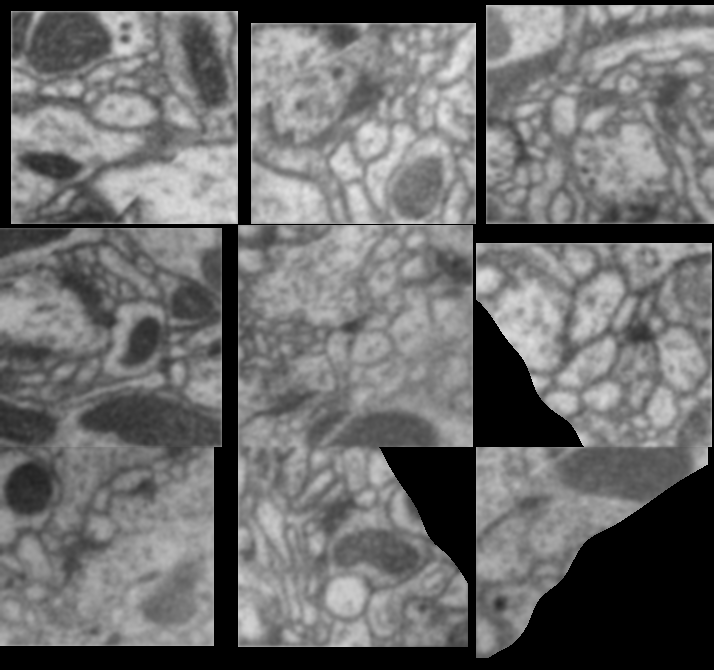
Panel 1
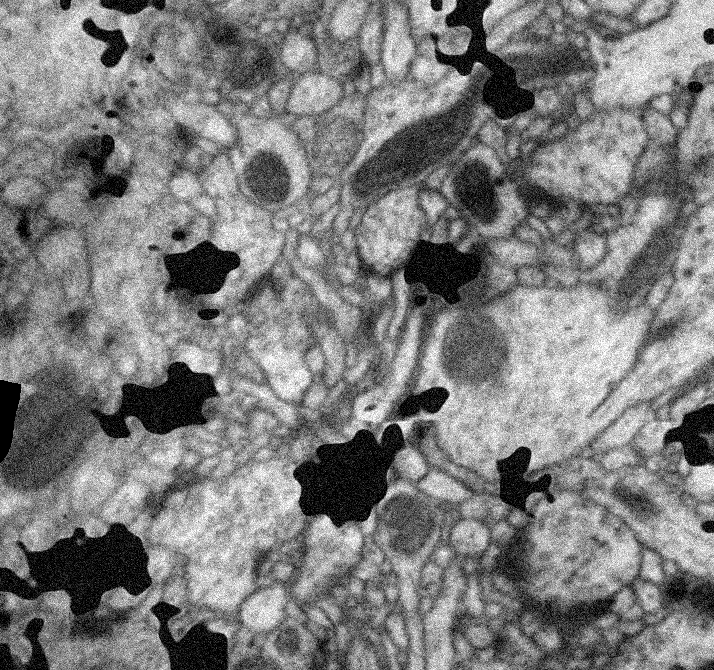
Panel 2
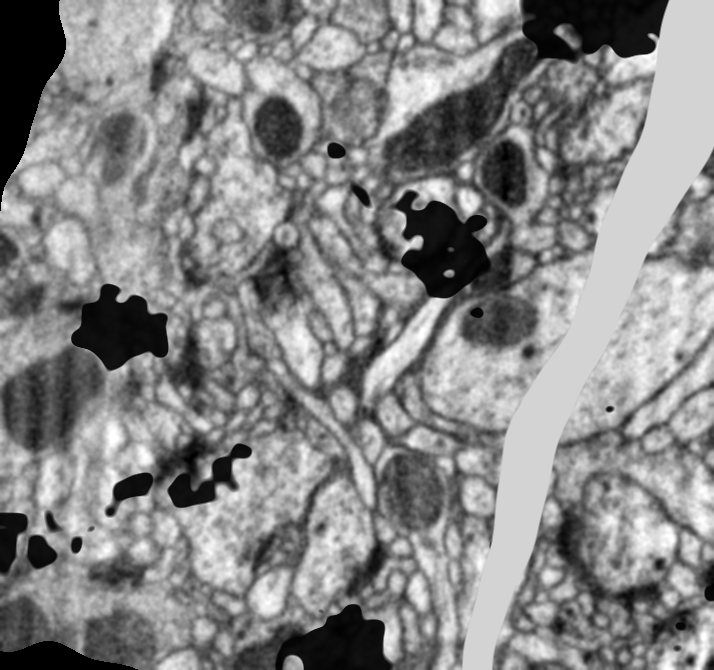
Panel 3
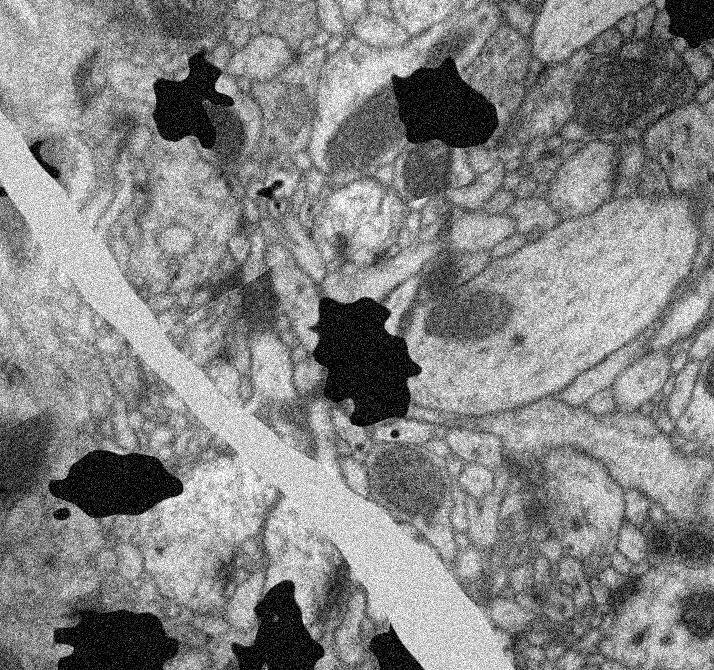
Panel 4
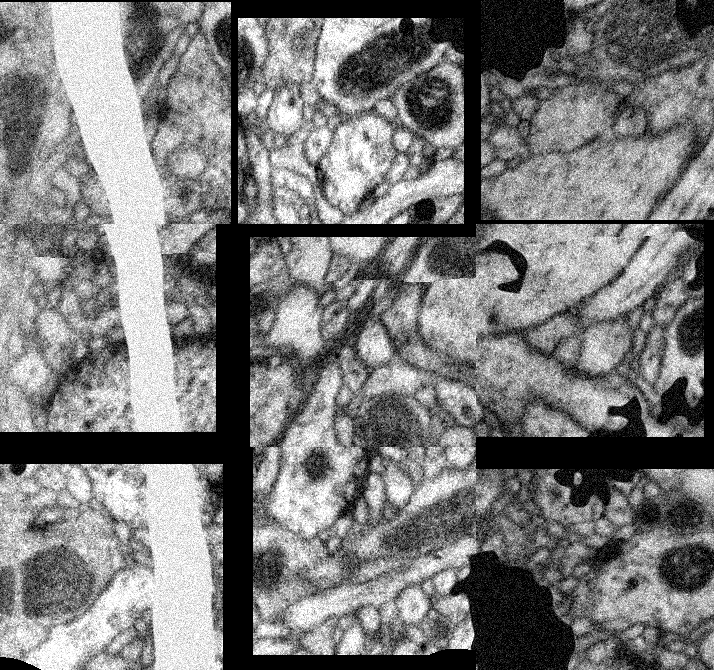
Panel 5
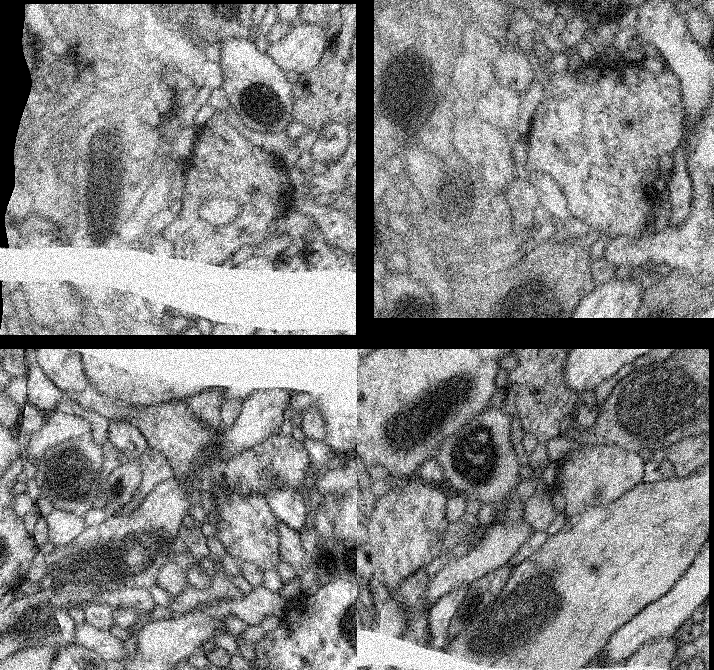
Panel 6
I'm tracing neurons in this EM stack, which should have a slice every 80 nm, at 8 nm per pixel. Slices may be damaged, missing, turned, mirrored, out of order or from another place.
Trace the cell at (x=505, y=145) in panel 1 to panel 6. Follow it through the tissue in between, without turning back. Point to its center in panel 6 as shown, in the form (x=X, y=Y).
(x=412, y=529)

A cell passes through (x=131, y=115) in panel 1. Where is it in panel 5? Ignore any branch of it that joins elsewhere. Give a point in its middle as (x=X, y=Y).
(x=604, y=347)

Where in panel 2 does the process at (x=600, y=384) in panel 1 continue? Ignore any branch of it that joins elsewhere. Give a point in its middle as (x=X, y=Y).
(x=349, y=17)

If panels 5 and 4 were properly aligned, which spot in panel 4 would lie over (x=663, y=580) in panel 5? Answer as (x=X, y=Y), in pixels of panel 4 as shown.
(x=676, y=621)

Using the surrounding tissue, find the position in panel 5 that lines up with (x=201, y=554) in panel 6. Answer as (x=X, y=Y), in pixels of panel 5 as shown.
(x=524, y=522)

